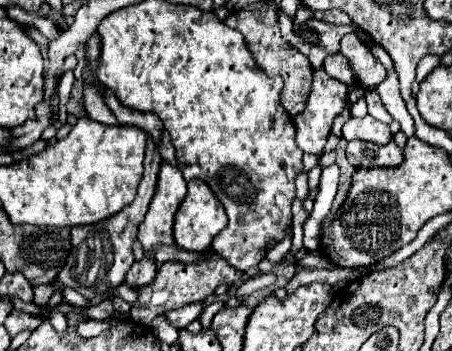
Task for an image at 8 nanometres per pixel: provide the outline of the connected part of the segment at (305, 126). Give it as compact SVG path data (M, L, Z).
M323 69L315 71L313 73L313 87L311 87L311 93L309 93L309 99L307 99L307 107L305 107L303 113L299 113L293 119L293 123L297 127L297 145L305 153L321 155L321 151L327 143L327 137L331 133L333 119L345 109L345 105L347 105L347 85L337 81L337 79L331 79Z

